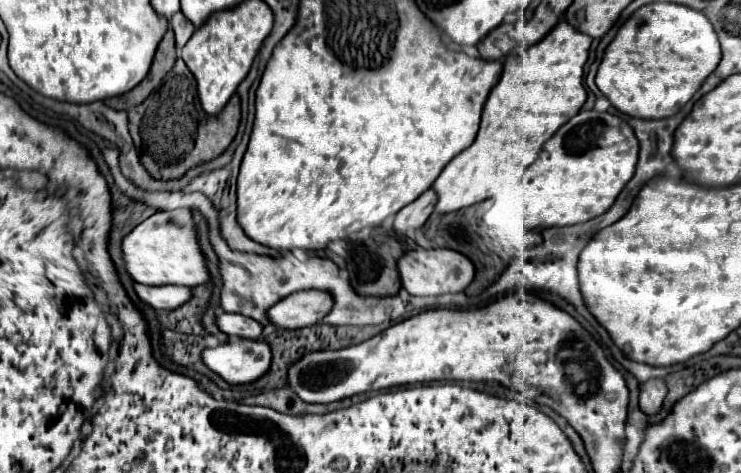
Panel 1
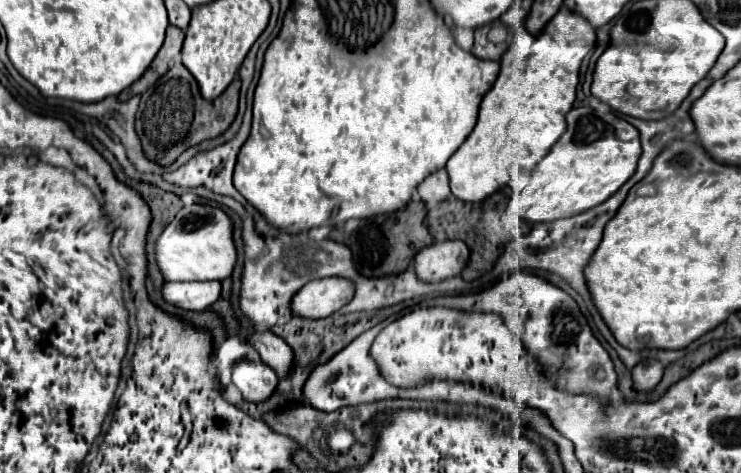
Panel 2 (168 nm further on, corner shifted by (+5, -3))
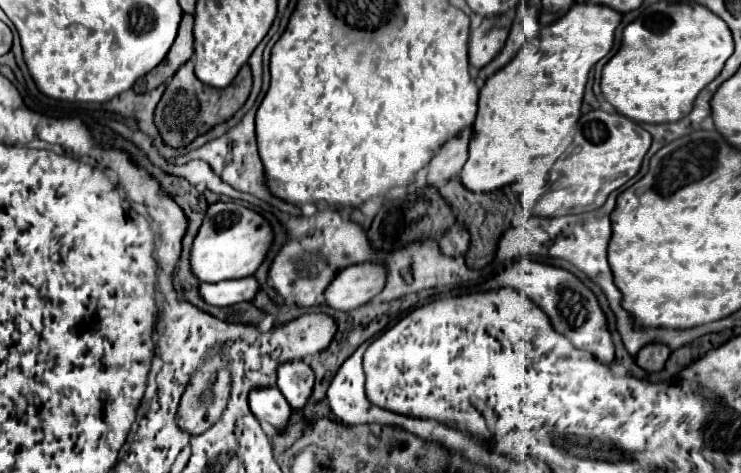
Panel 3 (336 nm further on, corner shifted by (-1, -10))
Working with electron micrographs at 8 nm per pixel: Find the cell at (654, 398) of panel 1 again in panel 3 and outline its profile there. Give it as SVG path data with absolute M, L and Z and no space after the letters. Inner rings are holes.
M648 344L636 354L636 364L648 372L664 370L664 364L670 356L670 350L662 344Z

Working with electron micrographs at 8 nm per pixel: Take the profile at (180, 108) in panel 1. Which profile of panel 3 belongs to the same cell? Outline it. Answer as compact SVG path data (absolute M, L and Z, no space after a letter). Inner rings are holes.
M188 60L184 66L178 68L174 78L168 82L164 96L160 98L156 112L154 112L154 124L156 124L164 144L170 148L176 148L176 150L186 148L200 134L212 130L216 124L226 122L244 106L244 102L248 100L250 88L252 88L252 74L250 74L248 64L242 66L242 70L238 72L238 76L234 78L234 82L228 88L216 90L216 88L202 84L196 78L194 62Z

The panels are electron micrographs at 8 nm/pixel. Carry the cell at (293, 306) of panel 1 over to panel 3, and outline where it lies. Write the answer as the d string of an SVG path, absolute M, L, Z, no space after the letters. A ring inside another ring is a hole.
M356 264L344 268L324 292L324 304L348 312L370 302L386 282L386 270L378 264Z

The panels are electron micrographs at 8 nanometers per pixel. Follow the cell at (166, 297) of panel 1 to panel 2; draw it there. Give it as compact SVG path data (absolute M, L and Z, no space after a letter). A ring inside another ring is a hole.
M220 281L168 283L168 285L164 285L164 299L182 309L204 311L218 301L220 291L222 291Z

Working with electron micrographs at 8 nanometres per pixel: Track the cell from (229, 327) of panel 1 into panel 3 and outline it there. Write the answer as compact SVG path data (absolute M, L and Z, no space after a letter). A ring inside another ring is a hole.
M304 360L282 362L278 366L278 388L292 408L302 408L314 386L314 372Z

